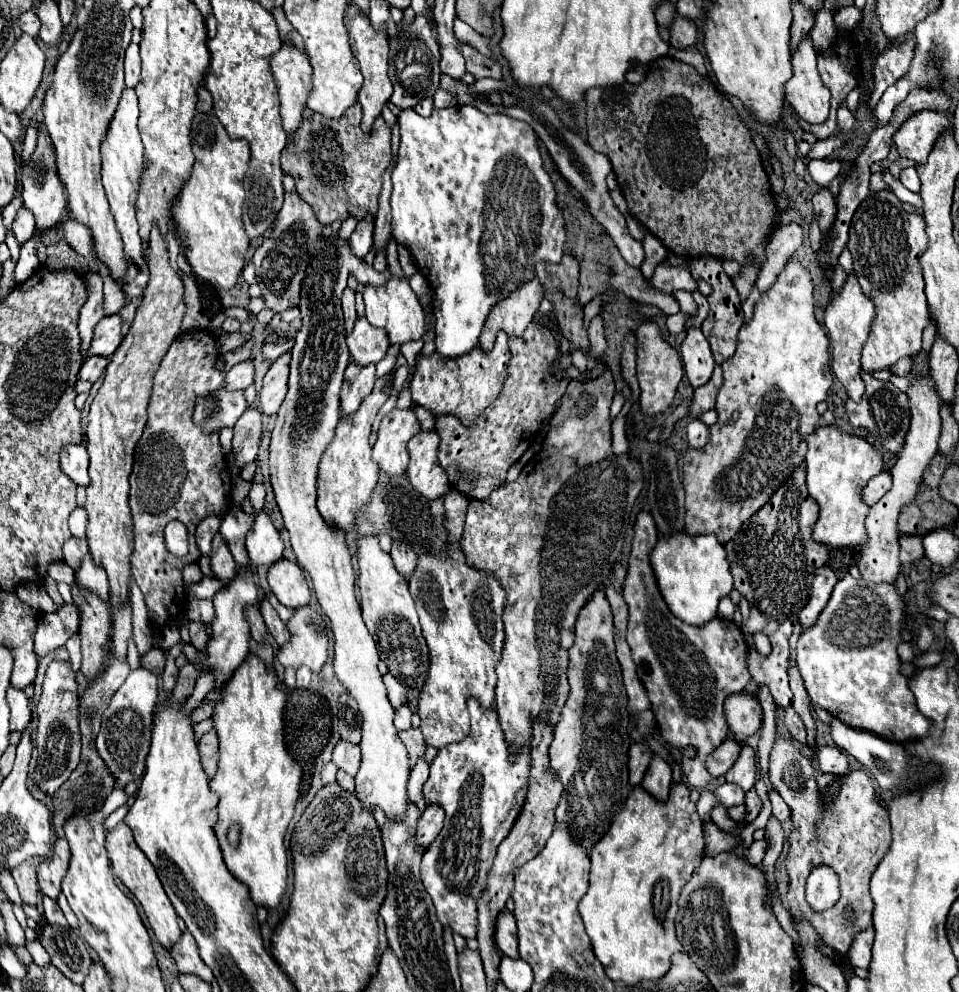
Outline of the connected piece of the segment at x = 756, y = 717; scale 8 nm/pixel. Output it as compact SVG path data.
M748 693L730 695L724 703L724 717L728 731L738 743L746 743L750 735L762 729L762 705Z

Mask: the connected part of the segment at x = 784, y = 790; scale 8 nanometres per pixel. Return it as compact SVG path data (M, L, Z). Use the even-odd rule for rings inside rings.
M776 735L774 747L770 751L770 767L768 767L770 783L792 809L792 835L790 835L790 853L784 861L788 875L790 875L790 913L806 917L822 937L822 941L838 953L846 953L856 931L862 931L872 925L872 897L870 897L870 877L872 871L878 867L882 855L890 847L890 819L888 811L878 803L872 783L864 771L852 771L844 777L842 791L836 799L822 801L822 795L816 787L814 767L810 759L792 743L792 739L784 739ZM828 865L836 873L844 873L840 881L840 901L822 913L814 913L814 909L804 899L804 885L808 873L818 867ZM844 911L856 911L856 927L848 927L844 923Z

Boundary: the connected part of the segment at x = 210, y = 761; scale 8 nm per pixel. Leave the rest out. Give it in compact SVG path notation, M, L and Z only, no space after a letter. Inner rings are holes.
M208 731L200 739L198 751L200 751L200 757L202 757L202 767L204 767L206 775L212 779L212 775L216 773L216 767L218 767L218 737L216 737L216 731Z

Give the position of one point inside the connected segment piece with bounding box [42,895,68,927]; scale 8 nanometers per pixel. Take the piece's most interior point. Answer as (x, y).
(53, 914)

